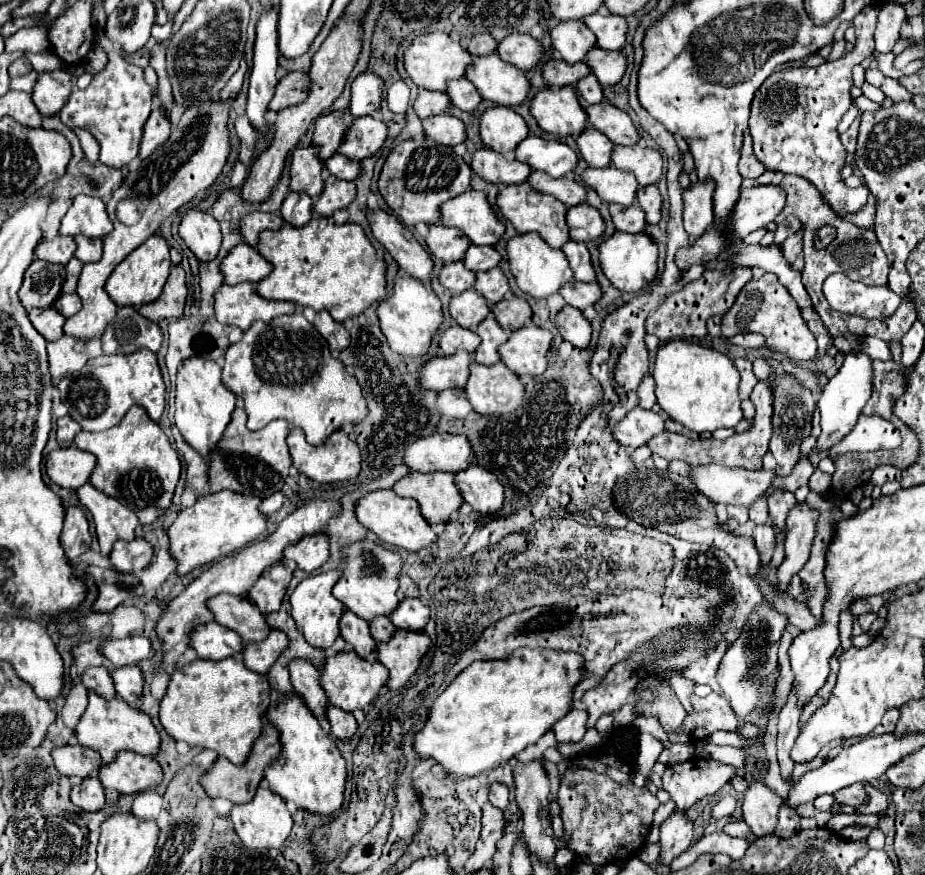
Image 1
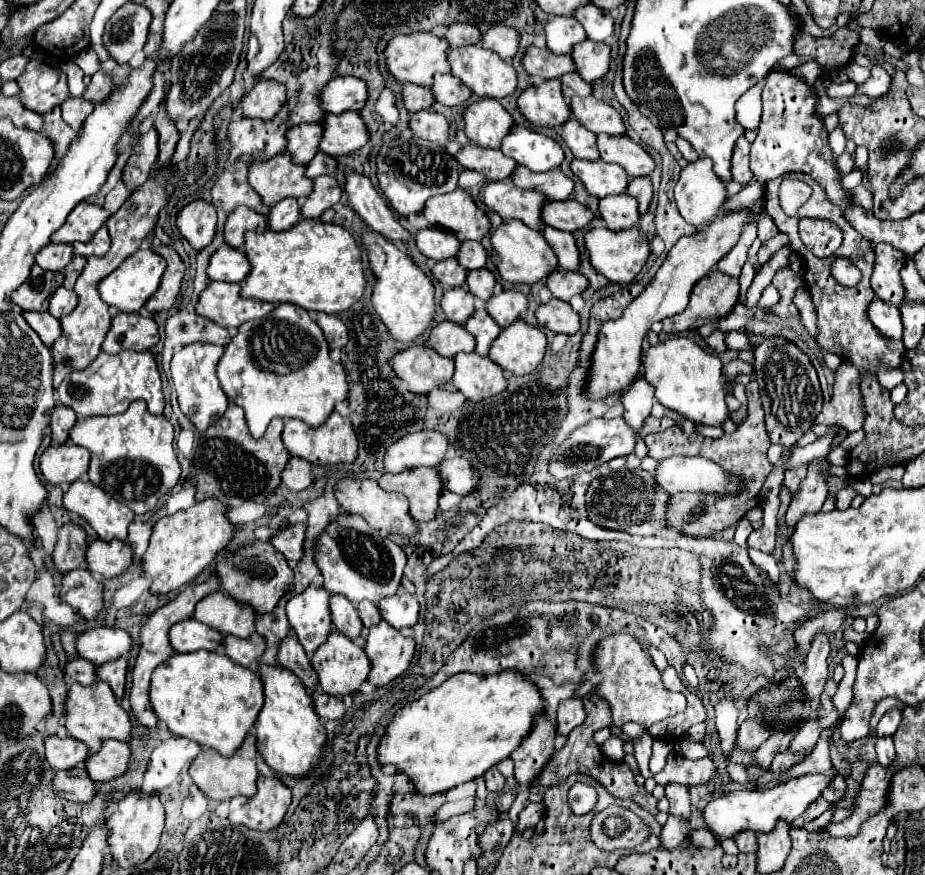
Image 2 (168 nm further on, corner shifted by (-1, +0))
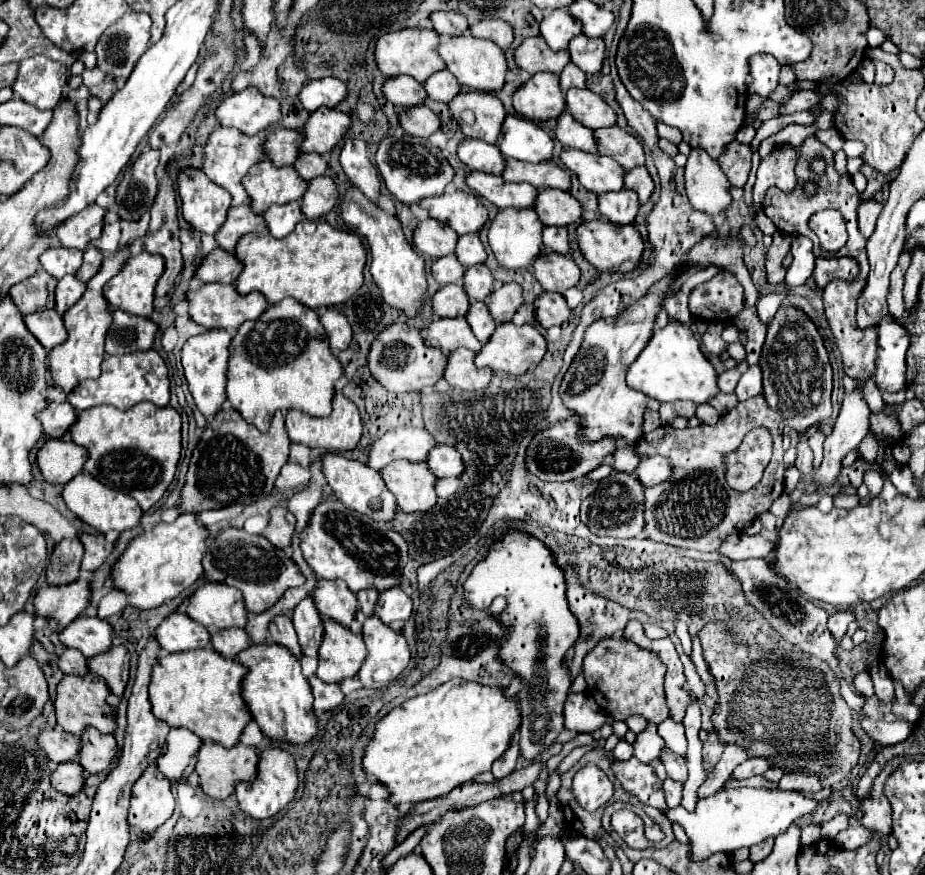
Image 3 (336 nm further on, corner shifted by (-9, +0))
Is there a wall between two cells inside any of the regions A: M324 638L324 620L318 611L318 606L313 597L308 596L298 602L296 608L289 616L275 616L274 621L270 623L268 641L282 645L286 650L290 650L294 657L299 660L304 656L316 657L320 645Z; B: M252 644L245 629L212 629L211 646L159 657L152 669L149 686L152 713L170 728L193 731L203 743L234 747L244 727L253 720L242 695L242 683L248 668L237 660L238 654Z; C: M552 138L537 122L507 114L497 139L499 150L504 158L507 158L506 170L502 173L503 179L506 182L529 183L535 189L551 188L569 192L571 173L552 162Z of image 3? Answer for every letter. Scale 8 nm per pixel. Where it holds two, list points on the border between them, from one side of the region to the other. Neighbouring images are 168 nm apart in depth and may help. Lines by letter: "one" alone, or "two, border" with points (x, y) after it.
A: two, border (290, 615), (297, 641), (304, 655)
B: two, border (211, 647), (224, 656), (236, 659)
C: two, border (507, 159), (510, 157), (535, 163), (551, 160)

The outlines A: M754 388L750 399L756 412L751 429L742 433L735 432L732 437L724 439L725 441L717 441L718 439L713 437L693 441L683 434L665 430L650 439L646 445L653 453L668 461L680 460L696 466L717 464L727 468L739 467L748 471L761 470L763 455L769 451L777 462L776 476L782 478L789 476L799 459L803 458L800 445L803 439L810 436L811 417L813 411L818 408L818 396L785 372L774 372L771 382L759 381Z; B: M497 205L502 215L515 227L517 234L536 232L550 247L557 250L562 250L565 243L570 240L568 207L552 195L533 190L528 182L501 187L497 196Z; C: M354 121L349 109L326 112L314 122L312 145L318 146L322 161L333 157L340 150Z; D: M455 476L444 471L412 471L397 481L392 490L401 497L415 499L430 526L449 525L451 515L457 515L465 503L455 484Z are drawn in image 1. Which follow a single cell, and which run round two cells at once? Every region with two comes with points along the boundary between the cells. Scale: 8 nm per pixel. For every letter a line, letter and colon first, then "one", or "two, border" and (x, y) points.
A: two, border (771, 382), (773, 396), (771, 422), (773, 432), (768, 443), (769, 450)
B: one
C: one
D: one

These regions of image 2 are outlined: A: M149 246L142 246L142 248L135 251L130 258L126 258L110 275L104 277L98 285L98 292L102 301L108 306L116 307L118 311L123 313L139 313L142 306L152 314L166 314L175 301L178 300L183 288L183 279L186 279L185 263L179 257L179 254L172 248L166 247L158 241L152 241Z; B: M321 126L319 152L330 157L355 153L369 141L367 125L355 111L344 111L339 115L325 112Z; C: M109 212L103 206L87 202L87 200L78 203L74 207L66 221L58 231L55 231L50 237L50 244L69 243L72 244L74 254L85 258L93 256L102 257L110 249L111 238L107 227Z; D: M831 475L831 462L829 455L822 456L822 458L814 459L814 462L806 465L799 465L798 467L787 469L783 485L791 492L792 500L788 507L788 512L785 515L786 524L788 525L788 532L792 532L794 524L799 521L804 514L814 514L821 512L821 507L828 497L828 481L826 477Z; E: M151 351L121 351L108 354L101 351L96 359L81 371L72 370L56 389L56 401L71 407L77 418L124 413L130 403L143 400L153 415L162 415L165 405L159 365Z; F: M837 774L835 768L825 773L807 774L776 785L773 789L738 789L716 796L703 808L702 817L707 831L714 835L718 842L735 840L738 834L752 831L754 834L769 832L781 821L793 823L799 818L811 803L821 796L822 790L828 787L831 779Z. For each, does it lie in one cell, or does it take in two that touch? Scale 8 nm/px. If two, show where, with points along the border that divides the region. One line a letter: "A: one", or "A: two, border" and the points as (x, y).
A: two, border (149, 245), (165, 260), (166, 264), (157, 288), (145, 304)
B: one
C: two, border (105, 224), (88, 240), (76, 241), (72, 244)
D: two, border (807, 466), (805, 476), (798, 483), (798, 487), (793, 494)
E: one
F: one

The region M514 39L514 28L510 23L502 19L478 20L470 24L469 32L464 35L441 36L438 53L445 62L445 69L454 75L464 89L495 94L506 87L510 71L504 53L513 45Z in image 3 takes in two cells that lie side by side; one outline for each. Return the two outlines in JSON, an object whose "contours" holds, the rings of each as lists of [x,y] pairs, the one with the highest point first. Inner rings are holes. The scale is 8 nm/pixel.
{"contours":[[[[502,19],[478,20],[470,24],[469,33],[474,37],[490,40],[496,43],[502,51],[506,51],[514,41],[514,28]]],[[[469,32],[455,37],[441,36],[438,53],[445,62],[445,69],[454,75],[464,89],[495,94],[506,87],[510,71],[505,52],[496,43],[474,37]]]]}

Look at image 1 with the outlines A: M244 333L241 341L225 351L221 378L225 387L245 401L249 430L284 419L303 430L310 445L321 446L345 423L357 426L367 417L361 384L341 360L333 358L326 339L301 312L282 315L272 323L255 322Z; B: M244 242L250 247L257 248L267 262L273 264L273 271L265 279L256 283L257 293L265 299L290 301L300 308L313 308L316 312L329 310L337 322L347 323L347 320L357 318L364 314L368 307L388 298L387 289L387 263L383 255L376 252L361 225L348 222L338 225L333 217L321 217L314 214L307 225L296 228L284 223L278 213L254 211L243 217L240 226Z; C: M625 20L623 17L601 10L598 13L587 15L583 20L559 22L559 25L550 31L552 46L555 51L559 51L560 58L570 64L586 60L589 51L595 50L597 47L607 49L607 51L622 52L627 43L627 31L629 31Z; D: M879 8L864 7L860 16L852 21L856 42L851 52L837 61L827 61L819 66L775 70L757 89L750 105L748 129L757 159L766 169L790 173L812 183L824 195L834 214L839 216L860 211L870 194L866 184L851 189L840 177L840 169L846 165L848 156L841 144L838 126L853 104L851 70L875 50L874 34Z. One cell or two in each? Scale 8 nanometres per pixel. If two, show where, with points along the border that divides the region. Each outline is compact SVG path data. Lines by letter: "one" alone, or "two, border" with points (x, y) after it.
A: one
B: two, border (284, 223), (276, 229), (265, 229), (258, 236), (257, 247)
C: two, border (581, 20), (596, 37), (596, 44), (598, 46)
D: one

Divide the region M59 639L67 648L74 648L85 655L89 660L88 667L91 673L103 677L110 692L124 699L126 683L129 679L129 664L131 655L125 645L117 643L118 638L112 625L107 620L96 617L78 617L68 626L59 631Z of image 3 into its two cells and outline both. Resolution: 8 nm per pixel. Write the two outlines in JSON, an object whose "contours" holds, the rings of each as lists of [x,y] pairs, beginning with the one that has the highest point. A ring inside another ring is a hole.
{"contours":[[[[78,617],[59,631],[59,639],[67,648],[74,648],[88,660],[108,652],[118,638],[107,620],[96,617]]],[[[116,643],[108,652],[95,655],[88,663],[91,673],[103,677],[110,692],[124,699],[126,683],[129,679],[129,664],[131,655],[125,645]]]]}

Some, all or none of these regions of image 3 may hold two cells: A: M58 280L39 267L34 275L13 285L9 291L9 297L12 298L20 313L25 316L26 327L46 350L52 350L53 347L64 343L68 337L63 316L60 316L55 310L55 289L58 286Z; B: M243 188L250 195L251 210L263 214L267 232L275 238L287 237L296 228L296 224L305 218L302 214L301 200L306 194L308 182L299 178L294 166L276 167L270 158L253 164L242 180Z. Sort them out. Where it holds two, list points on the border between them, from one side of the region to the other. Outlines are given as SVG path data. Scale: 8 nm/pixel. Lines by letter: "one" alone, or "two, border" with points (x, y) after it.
A: two, border (54, 308), (38, 310), (25, 316)
B: two, border (300, 200), (292, 200), (284, 204), (274, 203), (263, 214)

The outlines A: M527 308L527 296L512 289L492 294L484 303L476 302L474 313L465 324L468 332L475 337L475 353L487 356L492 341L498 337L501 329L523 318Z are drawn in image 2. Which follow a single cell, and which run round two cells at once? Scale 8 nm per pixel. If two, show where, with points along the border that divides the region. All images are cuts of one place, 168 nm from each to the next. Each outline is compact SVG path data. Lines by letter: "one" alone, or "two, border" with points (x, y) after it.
A: two, border (484, 303), (483, 305), (489, 316), (501, 328)

